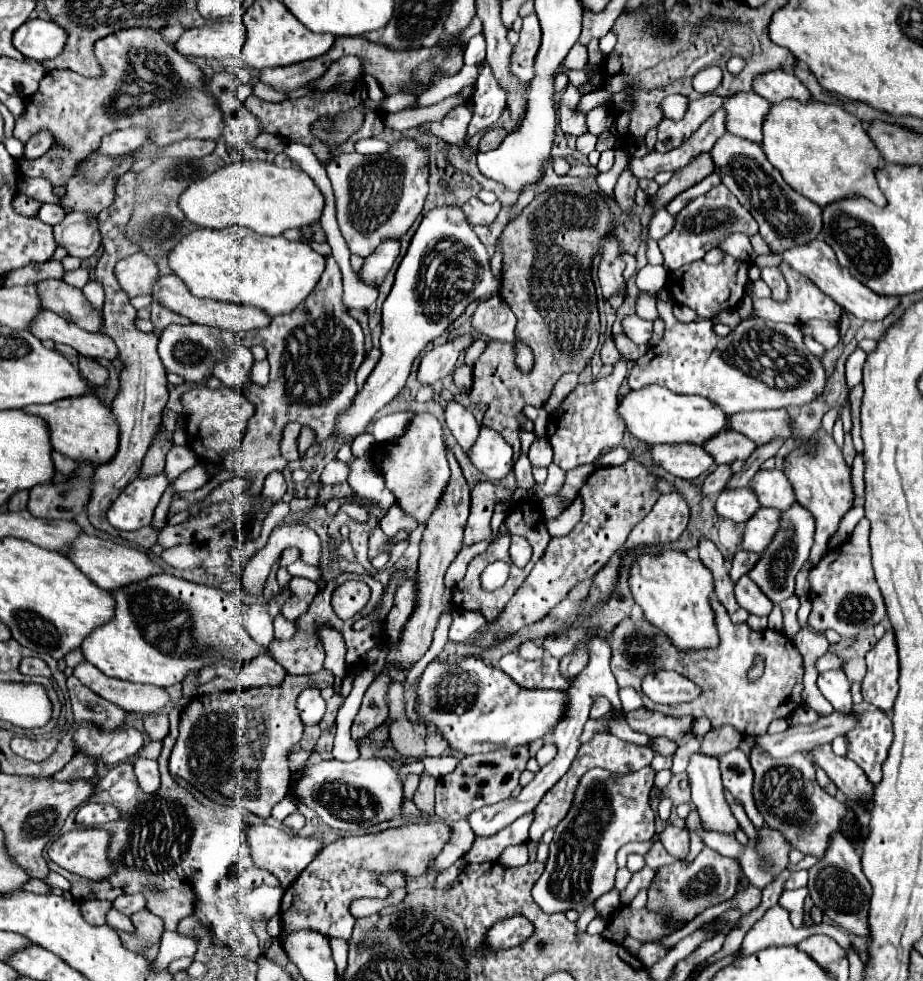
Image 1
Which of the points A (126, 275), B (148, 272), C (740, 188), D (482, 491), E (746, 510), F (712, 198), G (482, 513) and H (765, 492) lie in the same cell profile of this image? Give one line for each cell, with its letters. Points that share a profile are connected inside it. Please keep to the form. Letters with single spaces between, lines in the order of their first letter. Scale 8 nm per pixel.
A B
C
D G
E
F
H

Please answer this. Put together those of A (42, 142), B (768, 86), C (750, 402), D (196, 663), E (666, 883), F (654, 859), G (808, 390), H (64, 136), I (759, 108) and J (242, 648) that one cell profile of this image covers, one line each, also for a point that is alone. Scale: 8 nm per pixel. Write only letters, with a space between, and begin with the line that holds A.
A
B
C G
D J
E
F
H
I

